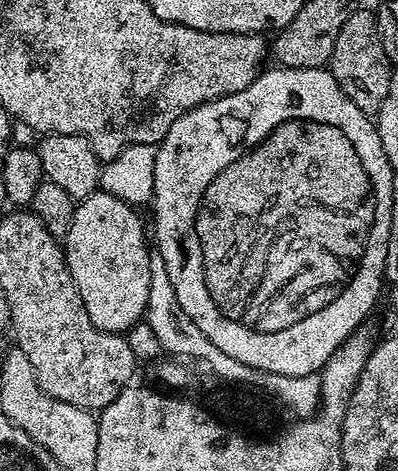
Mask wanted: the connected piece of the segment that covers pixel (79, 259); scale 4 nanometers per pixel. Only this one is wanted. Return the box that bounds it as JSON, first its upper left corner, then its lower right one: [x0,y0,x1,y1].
[65,193,150,335]

